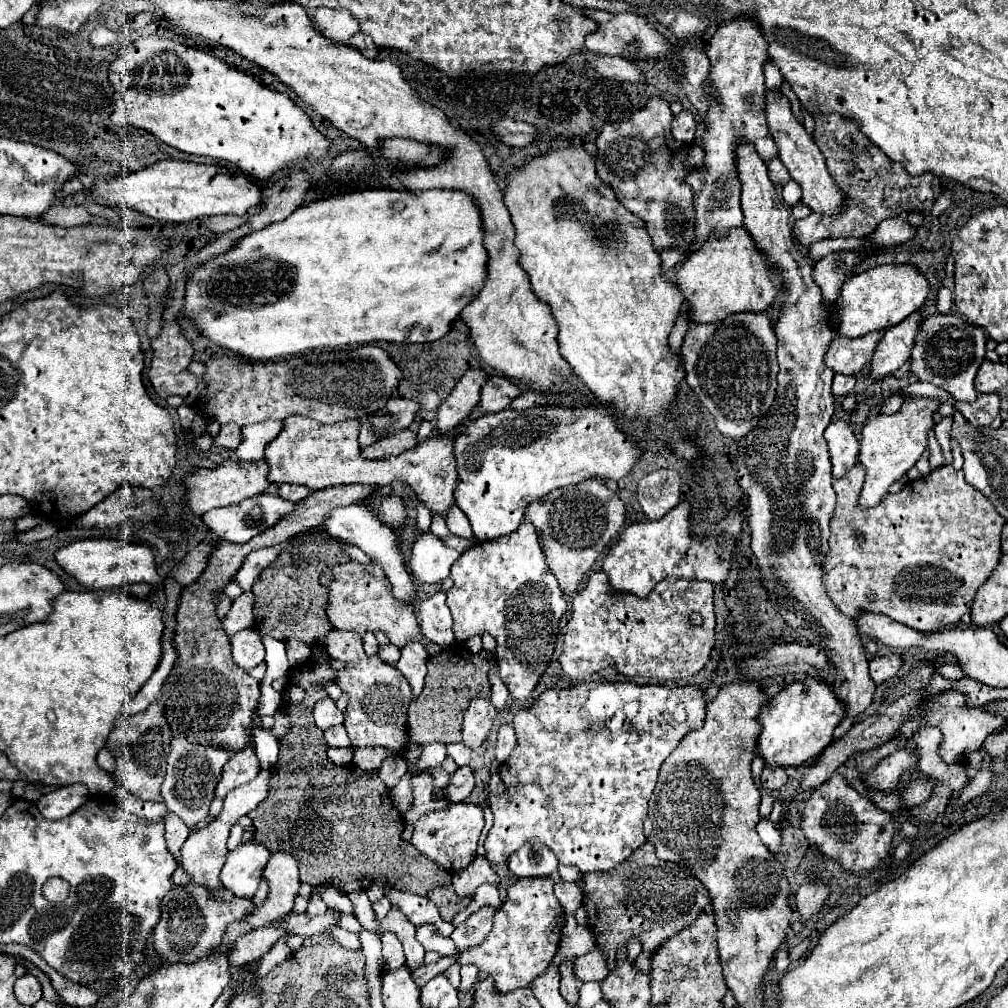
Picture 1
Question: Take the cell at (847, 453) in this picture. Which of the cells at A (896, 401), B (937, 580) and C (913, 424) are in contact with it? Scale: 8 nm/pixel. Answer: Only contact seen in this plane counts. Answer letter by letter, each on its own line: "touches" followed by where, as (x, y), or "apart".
A: apart
B: touches (845, 472)
C: touches (859, 449)

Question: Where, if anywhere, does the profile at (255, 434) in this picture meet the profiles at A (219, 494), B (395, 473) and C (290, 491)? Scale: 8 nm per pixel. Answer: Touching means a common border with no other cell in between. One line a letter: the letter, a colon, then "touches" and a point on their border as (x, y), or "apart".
A: touches (248, 461)
B: touches (272, 439)
C: apart

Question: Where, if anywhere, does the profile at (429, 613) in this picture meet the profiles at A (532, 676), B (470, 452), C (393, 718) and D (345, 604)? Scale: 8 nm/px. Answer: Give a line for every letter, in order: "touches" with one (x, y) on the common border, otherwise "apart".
A: touches (450, 616)
B: apart
C: apart
D: touches (425, 636)

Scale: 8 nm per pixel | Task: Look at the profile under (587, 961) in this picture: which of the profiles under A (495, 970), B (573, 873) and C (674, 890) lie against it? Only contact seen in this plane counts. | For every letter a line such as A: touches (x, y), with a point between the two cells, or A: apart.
A: apart
B: apart
C: touches (606, 956)

